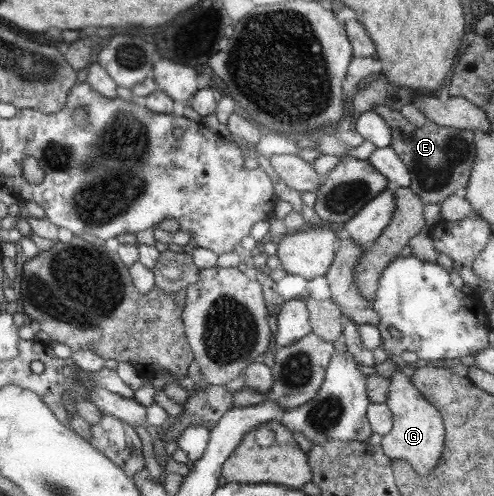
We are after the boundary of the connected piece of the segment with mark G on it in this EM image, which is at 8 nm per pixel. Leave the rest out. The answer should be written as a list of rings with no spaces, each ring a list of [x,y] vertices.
[[[400,369],[390,376],[387,406],[390,408],[393,427],[388,435],[382,436],[381,447],[392,460],[403,459],[413,466],[417,475],[428,476],[434,472],[442,459],[445,446],[445,429],[440,411],[424,398],[424,394],[410,383]]]

